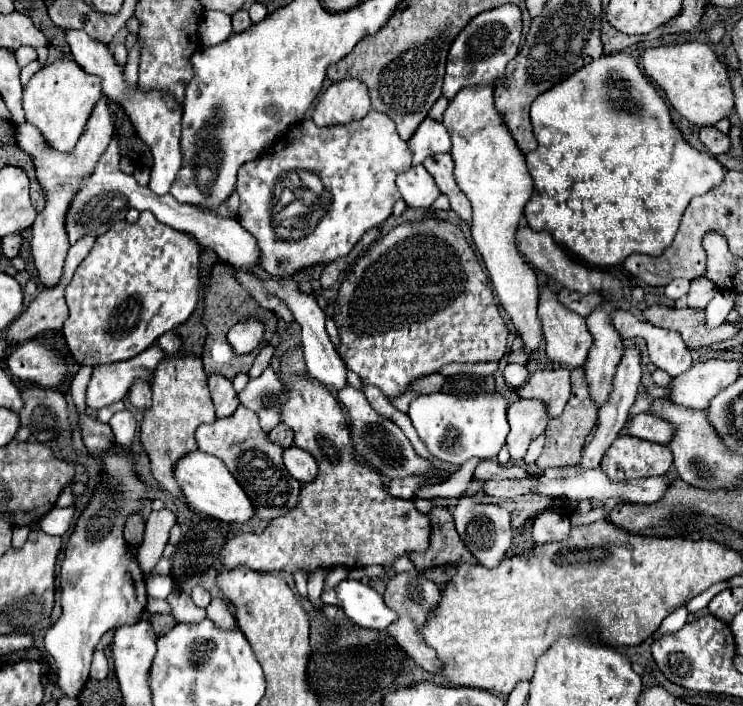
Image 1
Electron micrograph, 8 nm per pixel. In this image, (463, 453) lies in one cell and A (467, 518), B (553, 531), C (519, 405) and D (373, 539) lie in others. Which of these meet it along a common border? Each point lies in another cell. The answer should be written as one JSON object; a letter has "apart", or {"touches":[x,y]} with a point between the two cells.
{"A":"apart","B":"apart","C":{"touches":[508,424]},"D":"apart"}

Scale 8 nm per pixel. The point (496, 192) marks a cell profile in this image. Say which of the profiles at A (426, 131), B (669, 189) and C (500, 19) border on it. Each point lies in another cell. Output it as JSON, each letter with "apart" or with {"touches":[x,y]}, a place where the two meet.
{"A":{"touches":[449,135]},"B":{"touches":[533,186]},"C":{"touches":[471,85]}}

